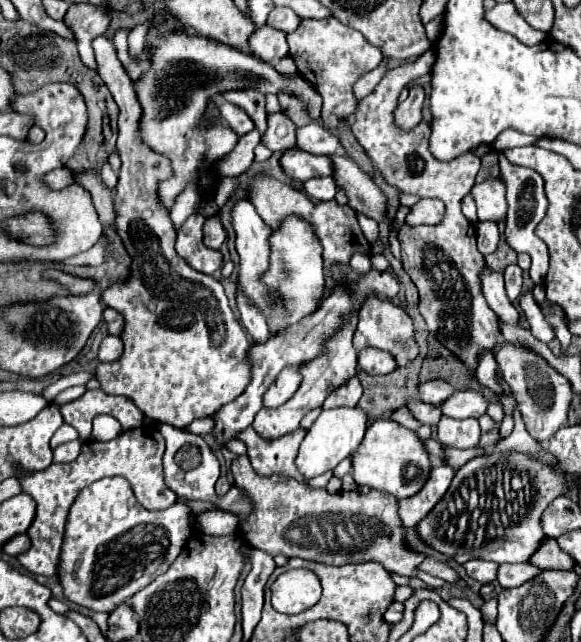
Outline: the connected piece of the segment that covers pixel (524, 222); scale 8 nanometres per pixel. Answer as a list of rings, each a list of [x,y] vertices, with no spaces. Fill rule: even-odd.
[[[500,159],[500,175],[506,185],[506,201],[508,201],[508,215],[506,215],[506,229],[504,229],[506,243],[516,253],[528,253],[532,257],[530,277],[536,285],[540,285],[548,271],[548,247],[534,235],[534,227],[544,219],[548,207],[548,199],[544,193],[544,179],[534,169],[512,165],[506,159]]]

